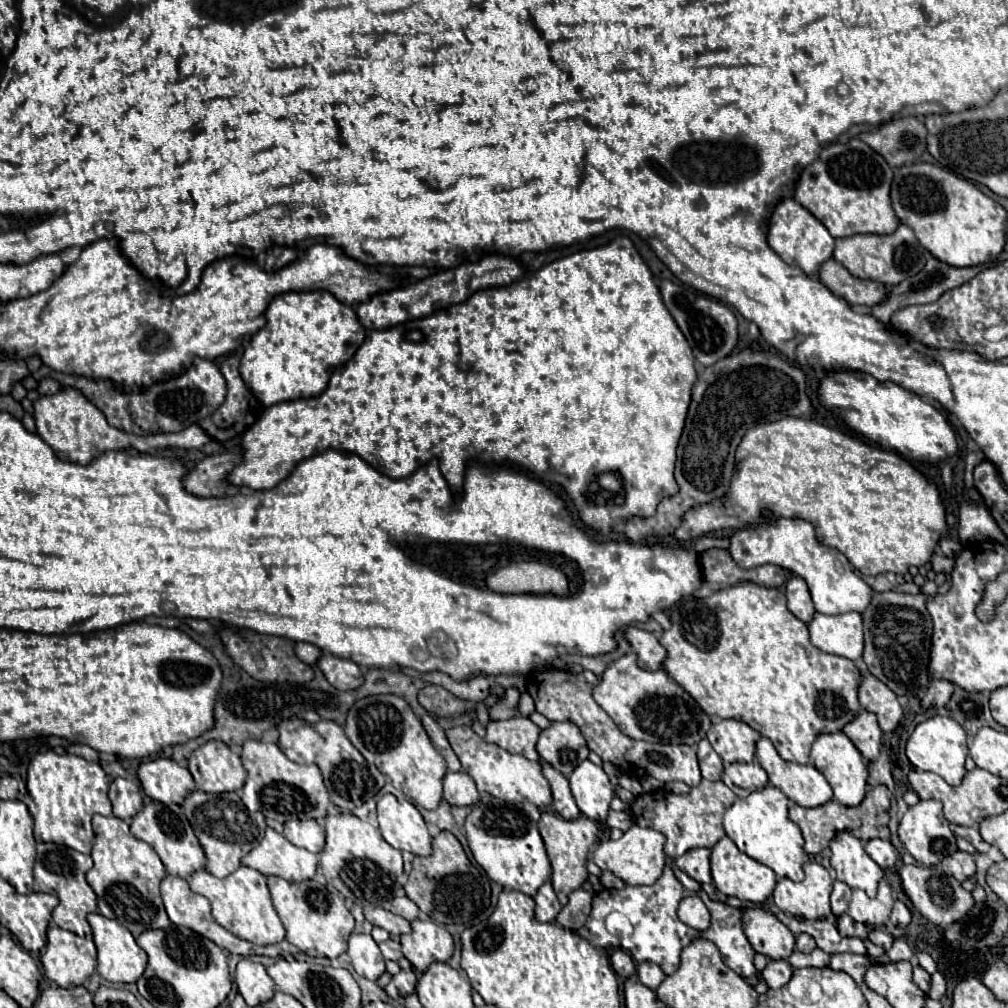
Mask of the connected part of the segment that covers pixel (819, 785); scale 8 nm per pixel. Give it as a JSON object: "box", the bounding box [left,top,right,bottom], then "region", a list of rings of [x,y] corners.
{"box":[755,737,833,807],"region":[[[761,737],[757,741],[757,753],[755,755],[757,755],[759,765],[767,771],[769,781],[777,789],[781,789],[793,803],[797,803],[801,807],[819,807],[819,805],[823,805],[823,803],[827,803],[827,801],[833,799],[831,785],[827,783],[827,779],[813,765],[797,765],[797,763],[789,763],[789,761],[781,759],[779,753],[775,751],[773,743],[767,737]]]}

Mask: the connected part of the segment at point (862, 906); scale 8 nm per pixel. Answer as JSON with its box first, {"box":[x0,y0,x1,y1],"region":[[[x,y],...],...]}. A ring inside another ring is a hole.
{"box":[849,879,893,925],"region":[[[885,879],[879,883],[879,893],[875,899],[869,899],[861,889],[853,891],[851,903],[849,903],[849,915],[859,921],[859,923],[871,923],[879,925],[889,919],[893,907],[893,897],[891,897],[891,887]]]}

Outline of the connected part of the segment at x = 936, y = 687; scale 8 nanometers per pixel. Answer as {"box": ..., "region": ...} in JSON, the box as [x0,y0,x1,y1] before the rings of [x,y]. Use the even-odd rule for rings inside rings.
{"box":[921,679,955,709],"region":[[[933,679],[929,683],[929,687],[927,687],[927,693],[925,693],[921,705],[925,709],[927,707],[943,707],[951,699],[953,691],[955,691],[955,685],[951,681],[947,681],[947,679]]]}

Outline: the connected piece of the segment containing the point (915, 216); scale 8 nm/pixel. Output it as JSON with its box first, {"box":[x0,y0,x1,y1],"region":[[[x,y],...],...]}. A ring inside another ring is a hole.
{"box":[891,163,1007,267],"region":[[[909,163],[895,169],[891,203],[899,221],[913,229],[919,243],[939,261],[953,267],[993,263],[1007,241],[1007,211],[973,183],[937,165]]]}

